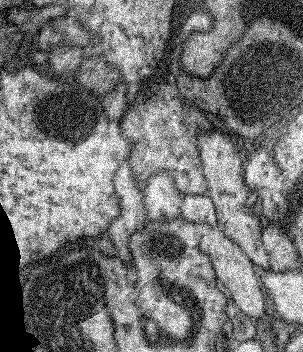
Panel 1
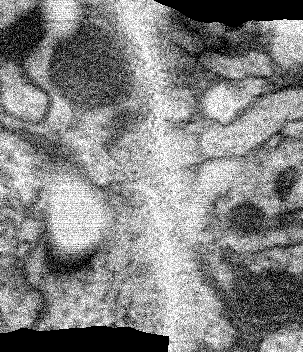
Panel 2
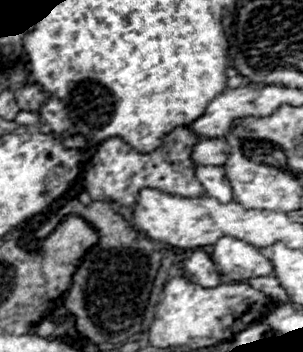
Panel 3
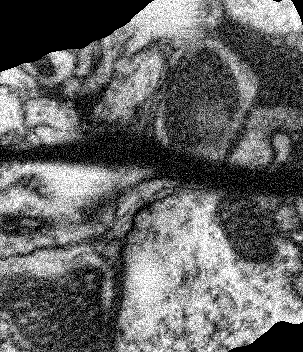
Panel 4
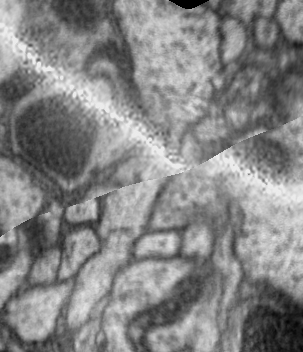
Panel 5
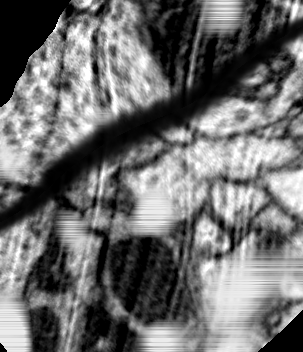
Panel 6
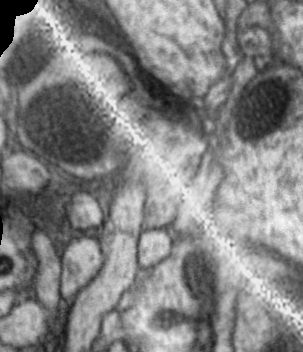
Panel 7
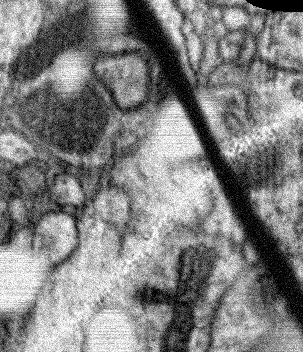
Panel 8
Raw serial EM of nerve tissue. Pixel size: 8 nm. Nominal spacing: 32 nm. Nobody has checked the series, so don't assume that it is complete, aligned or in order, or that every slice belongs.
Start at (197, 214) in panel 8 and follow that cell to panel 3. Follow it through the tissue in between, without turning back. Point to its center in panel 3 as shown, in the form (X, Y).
(209, 151)

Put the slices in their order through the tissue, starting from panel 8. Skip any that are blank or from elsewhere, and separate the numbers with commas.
8, 7, 2, 4, 1, 5, 6, 3

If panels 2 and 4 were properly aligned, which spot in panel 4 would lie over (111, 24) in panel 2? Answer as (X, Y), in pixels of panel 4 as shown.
(168, 62)

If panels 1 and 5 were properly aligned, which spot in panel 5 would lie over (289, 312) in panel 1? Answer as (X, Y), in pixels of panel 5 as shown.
(41, 331)

